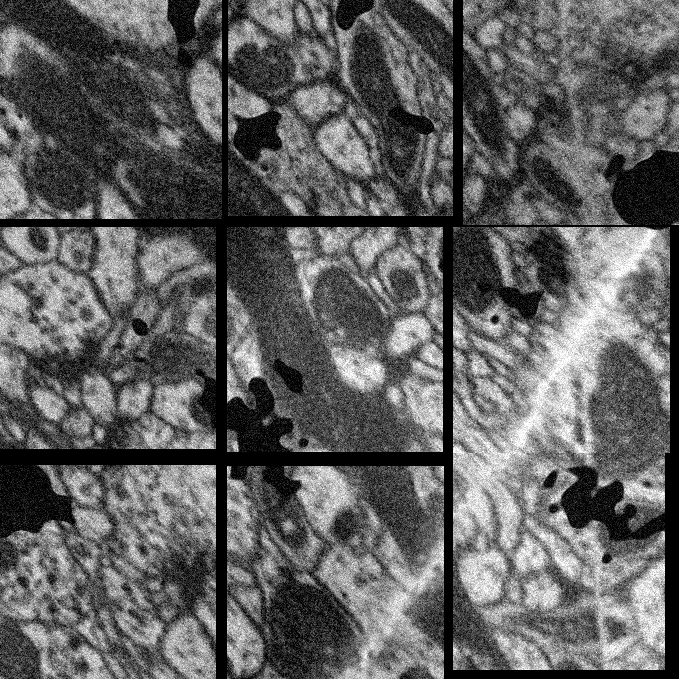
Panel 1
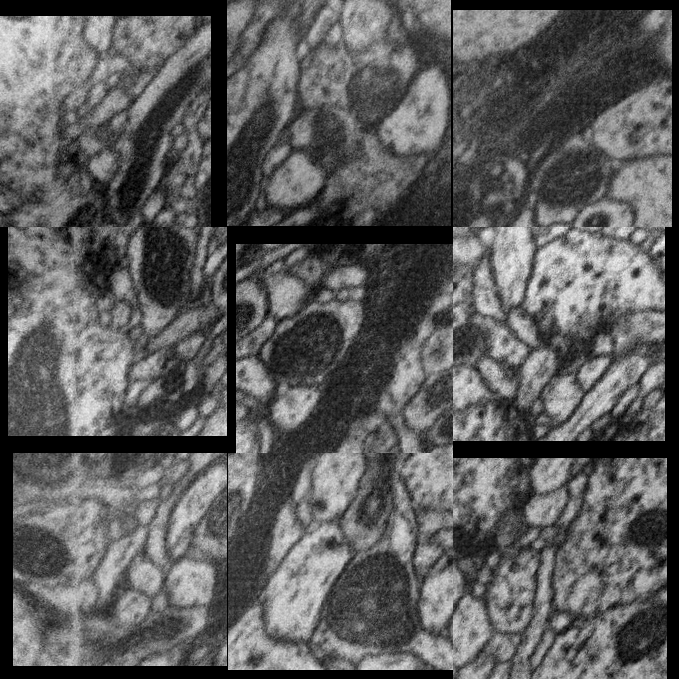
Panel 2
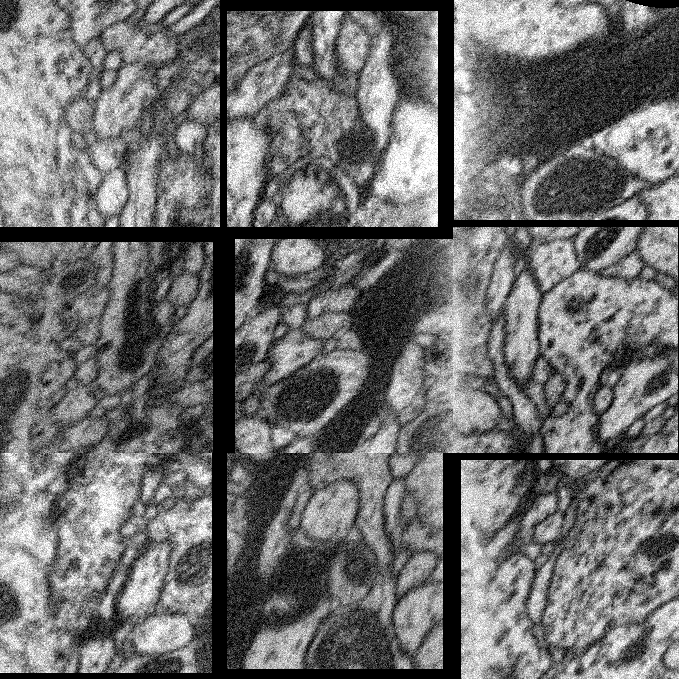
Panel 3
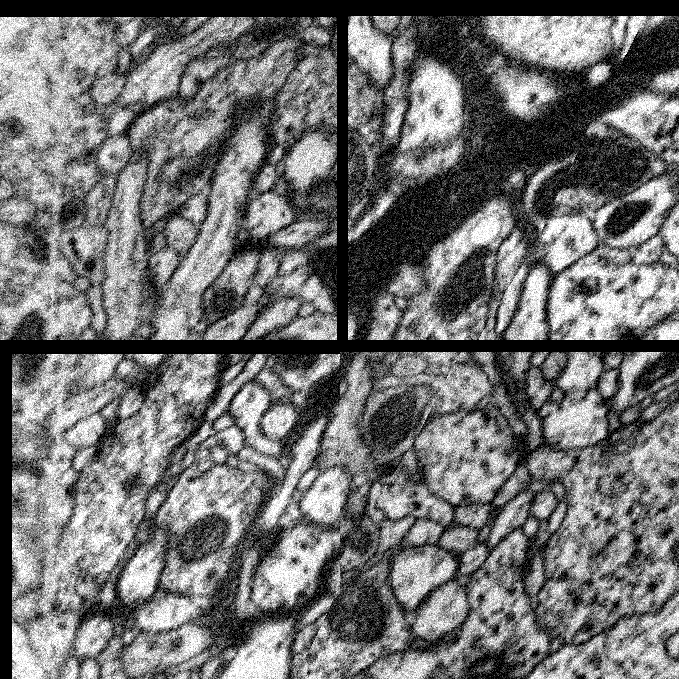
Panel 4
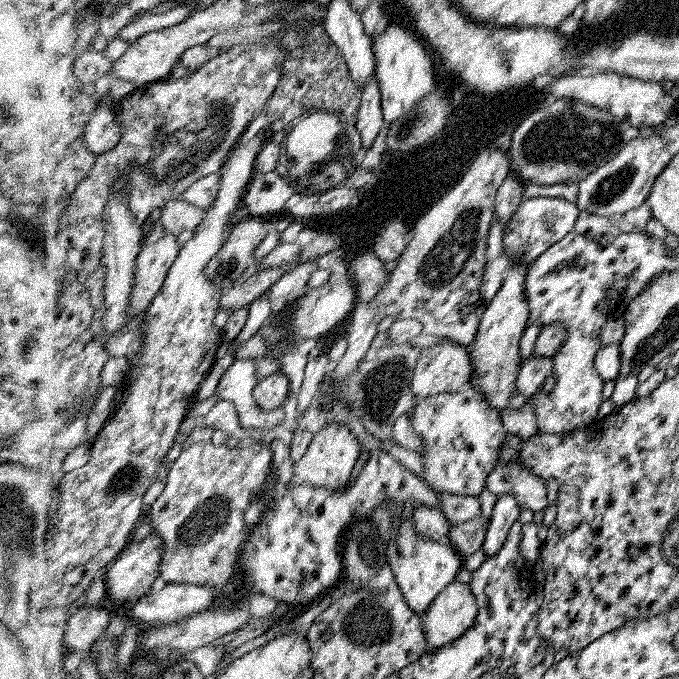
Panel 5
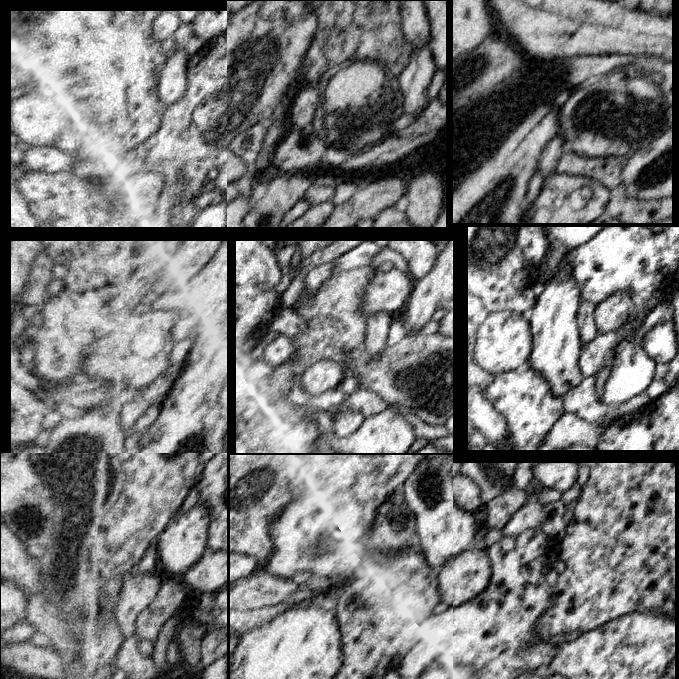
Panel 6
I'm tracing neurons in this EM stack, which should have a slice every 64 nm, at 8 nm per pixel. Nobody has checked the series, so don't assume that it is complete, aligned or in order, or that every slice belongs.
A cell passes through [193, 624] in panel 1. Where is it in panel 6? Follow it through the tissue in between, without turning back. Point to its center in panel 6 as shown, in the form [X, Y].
[467, 576]

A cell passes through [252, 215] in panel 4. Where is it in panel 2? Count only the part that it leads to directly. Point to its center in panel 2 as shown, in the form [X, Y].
[300, 182]

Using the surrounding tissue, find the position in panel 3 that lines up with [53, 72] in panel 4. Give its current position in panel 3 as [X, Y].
[24, 93]

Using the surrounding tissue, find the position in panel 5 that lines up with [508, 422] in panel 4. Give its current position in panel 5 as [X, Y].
[493, 405]

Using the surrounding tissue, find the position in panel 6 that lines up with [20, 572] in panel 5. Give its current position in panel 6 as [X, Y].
[81, 527]

